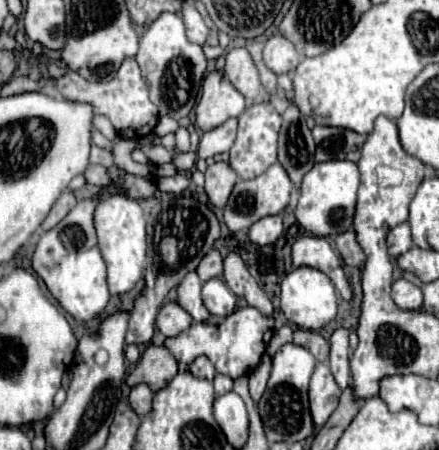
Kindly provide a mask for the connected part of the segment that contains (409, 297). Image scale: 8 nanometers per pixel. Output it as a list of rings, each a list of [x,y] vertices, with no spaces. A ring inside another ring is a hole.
[[[399,278],[393,282],[391,290],[393,302],[403,310],[417,310],[423,306],[423,292],[419,286],[407,282],[405,278]]]

